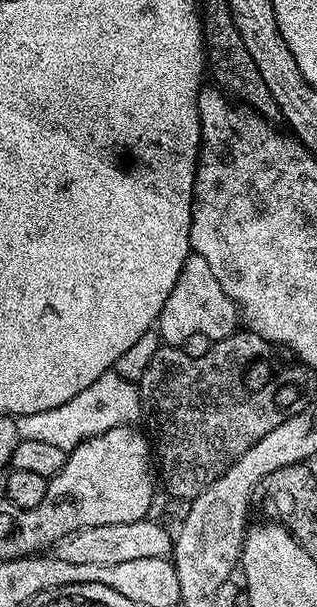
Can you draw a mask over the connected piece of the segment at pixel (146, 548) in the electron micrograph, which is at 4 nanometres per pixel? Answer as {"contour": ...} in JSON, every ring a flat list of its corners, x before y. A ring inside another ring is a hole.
{"contour":[[145,517,126,525,94,525,62,537,54,545,54,555,74,565,118,565,142,557,168,557,174,551,174,539,163,522]]}

